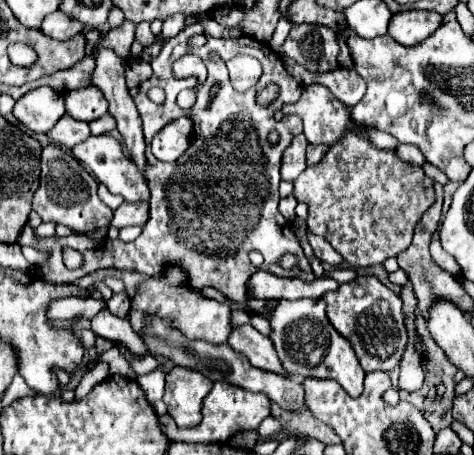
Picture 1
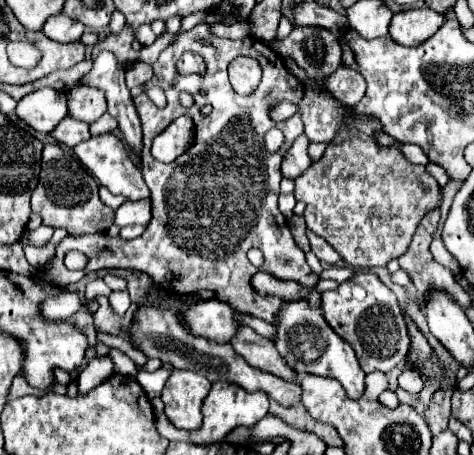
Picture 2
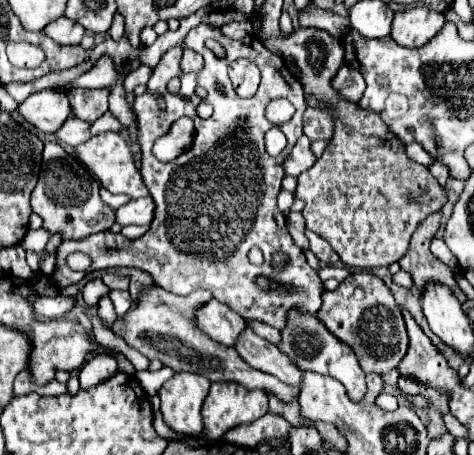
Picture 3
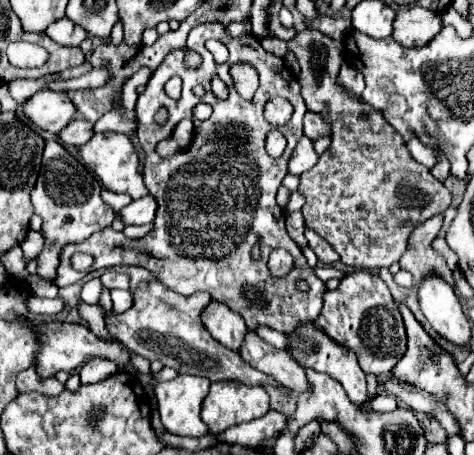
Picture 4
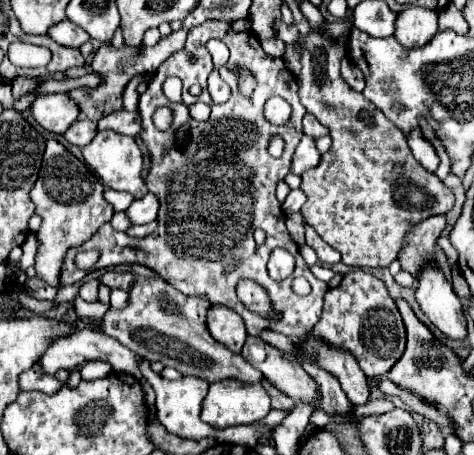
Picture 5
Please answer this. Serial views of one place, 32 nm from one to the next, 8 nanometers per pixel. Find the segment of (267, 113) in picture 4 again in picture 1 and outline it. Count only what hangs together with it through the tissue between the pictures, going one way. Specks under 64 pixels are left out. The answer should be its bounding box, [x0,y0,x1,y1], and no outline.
[274,84,354,144]

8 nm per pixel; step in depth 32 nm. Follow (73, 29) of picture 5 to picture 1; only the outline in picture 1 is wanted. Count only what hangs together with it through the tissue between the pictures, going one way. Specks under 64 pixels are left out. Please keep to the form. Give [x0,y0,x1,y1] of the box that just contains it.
[40,10,84,40]

